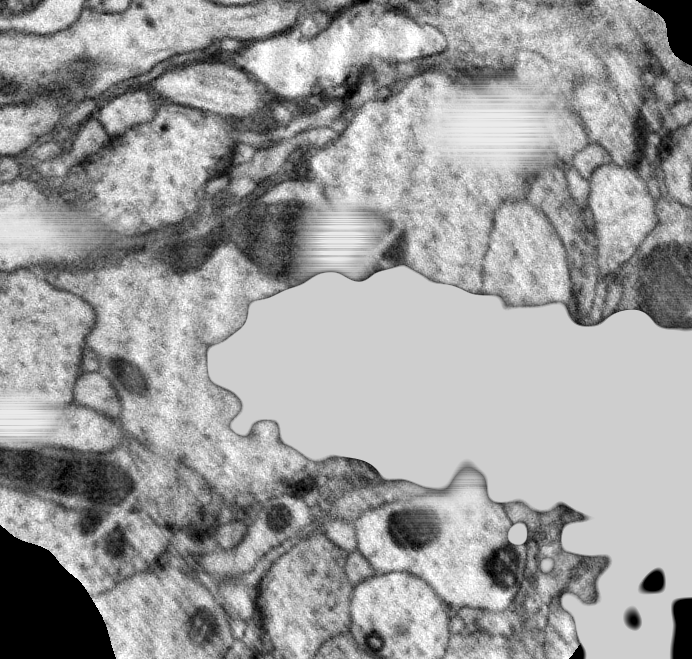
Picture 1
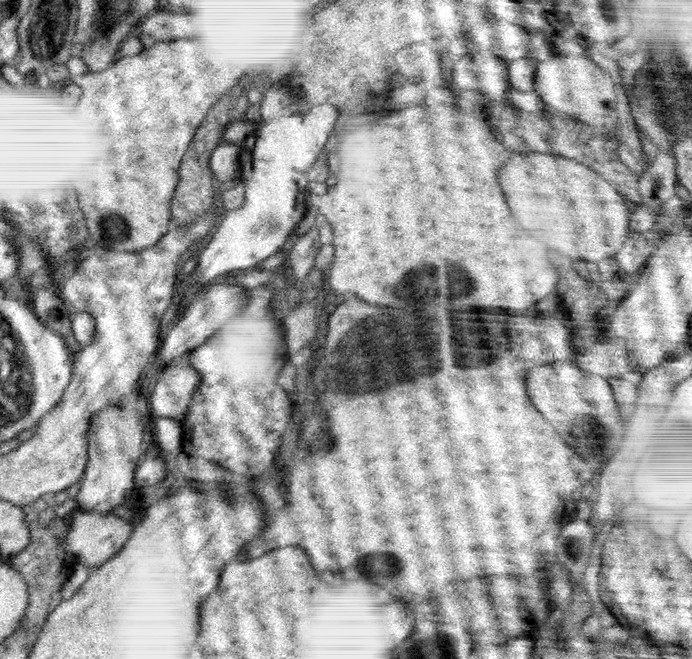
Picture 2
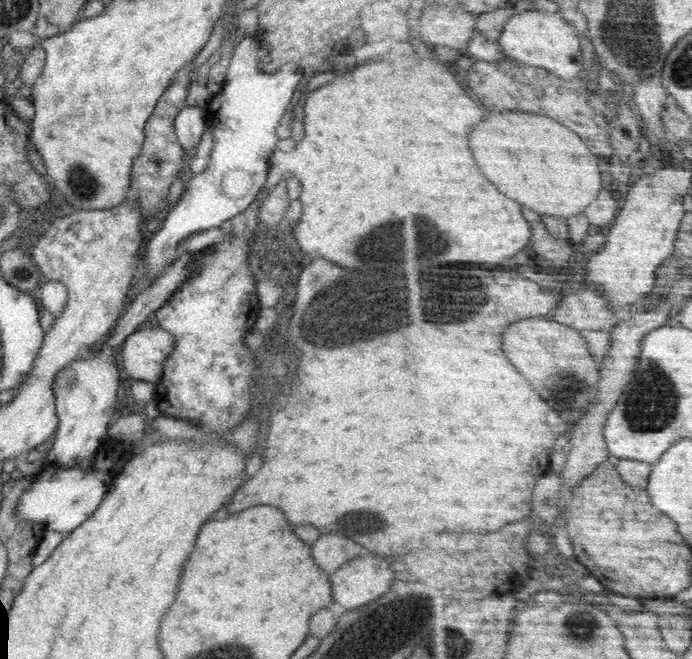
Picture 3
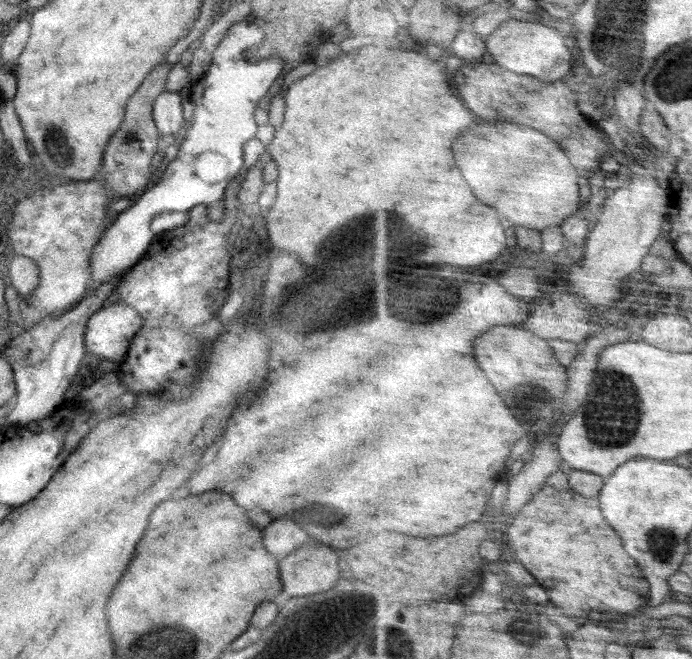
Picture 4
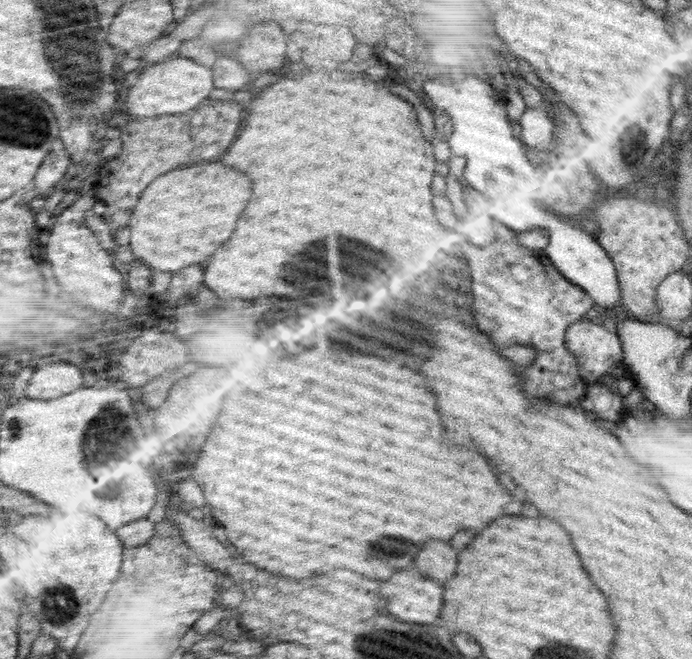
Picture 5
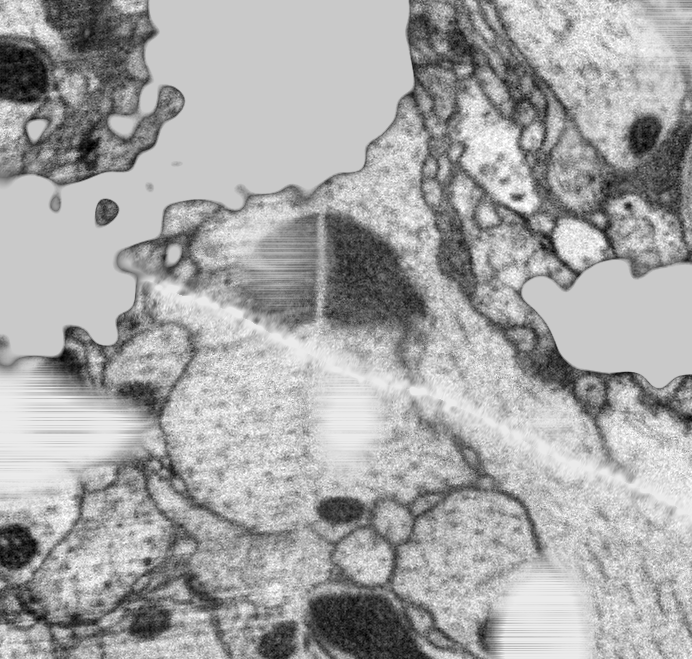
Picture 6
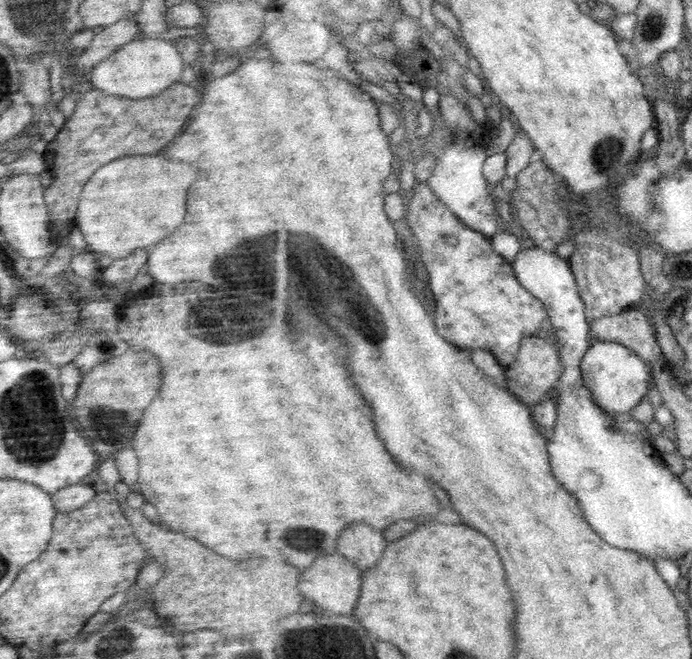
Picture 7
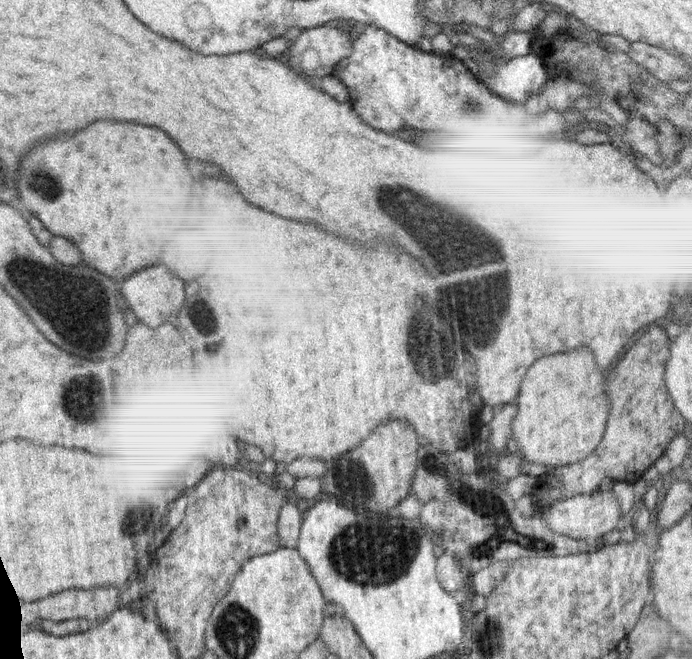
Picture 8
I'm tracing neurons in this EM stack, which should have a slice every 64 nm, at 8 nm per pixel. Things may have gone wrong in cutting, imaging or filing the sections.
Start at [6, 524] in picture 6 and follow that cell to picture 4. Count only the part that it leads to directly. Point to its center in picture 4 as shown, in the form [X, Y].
[656, 505]

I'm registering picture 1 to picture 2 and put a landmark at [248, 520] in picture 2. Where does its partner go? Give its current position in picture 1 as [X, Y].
[81, 256]

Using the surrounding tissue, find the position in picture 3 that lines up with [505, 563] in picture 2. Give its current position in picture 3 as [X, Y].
[478, 518]

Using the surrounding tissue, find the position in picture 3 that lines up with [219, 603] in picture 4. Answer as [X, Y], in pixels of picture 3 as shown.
[276, 618]

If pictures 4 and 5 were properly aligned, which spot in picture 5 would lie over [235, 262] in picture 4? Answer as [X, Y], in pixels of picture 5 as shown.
[466, 286]

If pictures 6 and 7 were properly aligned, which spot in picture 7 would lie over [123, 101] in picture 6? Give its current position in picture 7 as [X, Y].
[88, 112]

